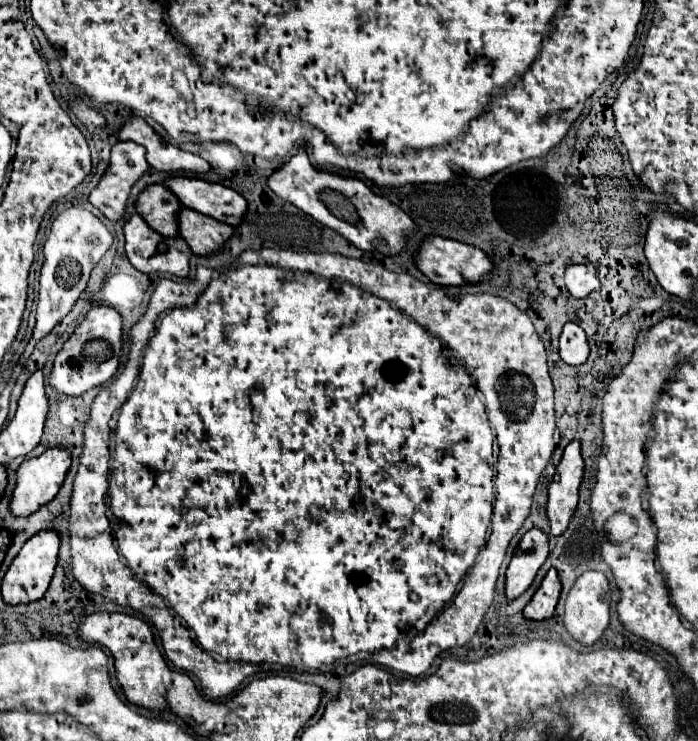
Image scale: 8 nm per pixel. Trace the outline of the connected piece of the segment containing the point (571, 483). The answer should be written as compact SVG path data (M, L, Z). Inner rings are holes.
M574 440L566 446L560 464L556 466L554 480L548 486L546 516L550 520L552 536L560 536L576 510L578 486L584 476L584 460L580 456L580 442Z

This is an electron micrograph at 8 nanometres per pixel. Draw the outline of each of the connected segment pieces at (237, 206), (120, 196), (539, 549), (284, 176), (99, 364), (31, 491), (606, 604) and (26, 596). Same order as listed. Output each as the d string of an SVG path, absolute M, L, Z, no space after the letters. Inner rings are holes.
M168 178L164 186L188 208L202 212L210 218L226 222L230 226L240 224L246 212L246 200L222 184L206 182L200 178Z
M136 142L114 144L110 166L88 196L90 204L96 206L108 220L116 222L124 216L130 188L148 170L144 156L144 146Z
M538 528L528 530L506 570L506 598L514 600L520 594L524 594L546 558L548 536Z
M306 152L294 154L288 162L276 168L268 178L268 186L276 196L294 204L324 226L340 232L360 250L376 250L378 246L378 250L386 256L394 256L404 248L404 236L414 230L412 218L408 218L390 200L374 194L358 178L346 178L326 170L318 170L316 166L312 166Z
M94 306L74 334L64 342L62 350L54 358L54 368L50 372L50 386L66 396L80 396L94 386L108 382L118 366L122 356L122 318L110 306Z
M48 448L42 456L24 460L16 470L16 488L10 500L10 512L12 516L30 516L40 506L48 504L60 490L60 484L64 482L64 476L70 468L70 454L64 448Z
M596 570L584 572L576 580L576 584L572 586L566 598L564 626L572 634L572 638L578 640L582 646L592 646L602 636L608 622L610 622L610 584L602 572Z
M38 532L36 536L32 536L22 550L18 552L18 556L12 560L4 580L2 580L2 600L10 606L16 604L28 604L34 600L40 600L44 596L44 592L50 586L54 568L56 568L56 556L58 556L58 548L60 548L60 538L56 532Z

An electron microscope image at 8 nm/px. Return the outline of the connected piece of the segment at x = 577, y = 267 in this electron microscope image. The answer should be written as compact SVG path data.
M572 264L564 272L566 288L572 296L584 298L592 290L600 290L600 280L596 278L596 270L588 264Z

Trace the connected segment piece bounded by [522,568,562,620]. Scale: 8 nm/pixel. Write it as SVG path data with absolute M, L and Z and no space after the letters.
M554 568L548 570L546 578L542 580L540 588L536 590L534 598L526 604L524 608L524 618L526 620L546 620L546 618L552 618L554 616L554 608L558 604L558 596L560 596L560 578L556 574Z

